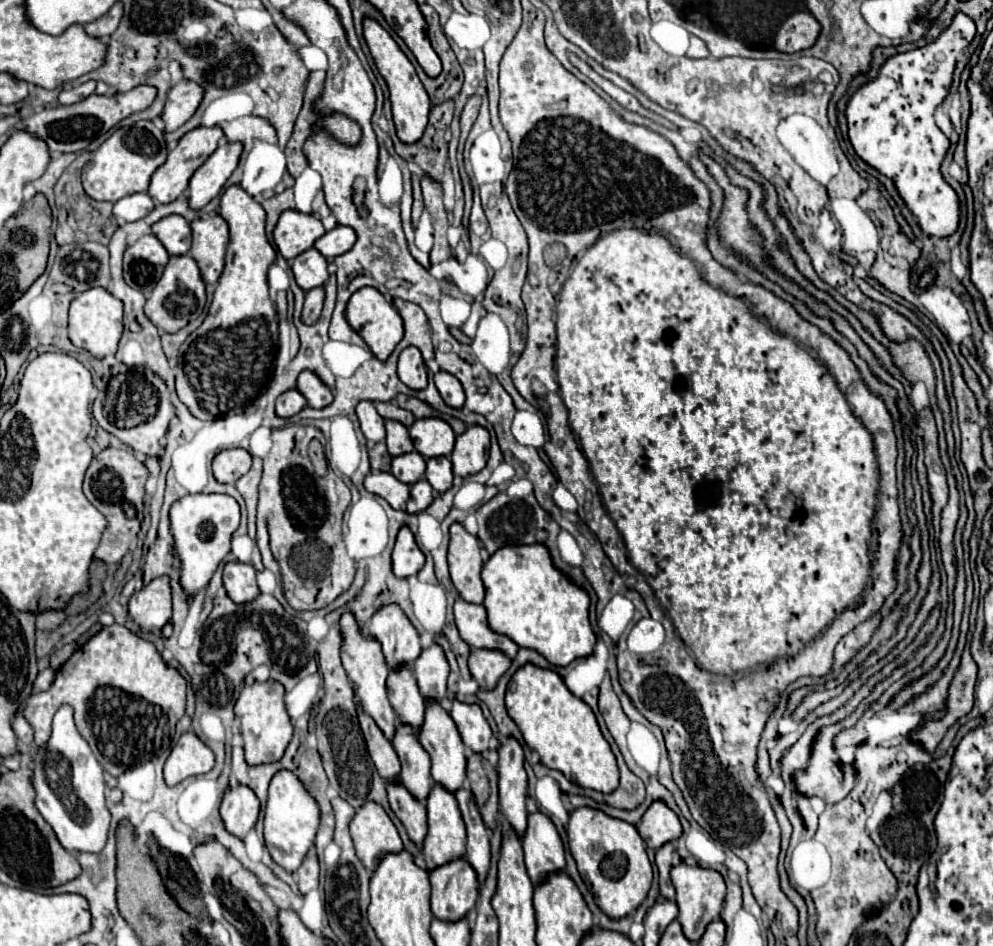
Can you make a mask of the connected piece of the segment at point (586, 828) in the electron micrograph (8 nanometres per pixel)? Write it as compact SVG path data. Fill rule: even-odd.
M577 807L569 813L567 835L571 855L577 861L577 869L583 881L589 885L601 911L605 911L613 919L625 917L629 913L633 915L641 901L647 897L653 879L653 869L637 827L627 821L609 817L599 809Z

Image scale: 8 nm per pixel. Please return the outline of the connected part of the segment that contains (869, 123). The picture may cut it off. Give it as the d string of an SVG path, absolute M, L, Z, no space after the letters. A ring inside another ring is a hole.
M963 13L955 15L955 19L951 21L951 27L945 29L935 43L929 43L921 49L915 49L909 53L899 53L899 55L891 57L881 67L877 79L873 83L863 85L847 105L849 141L851 141L853 149L865 163L869 163L871 167L875 167L877 171L881 171L883 175L887 175L895 181L903 201L909 205L909 209L917 217L923 233L929 237L953 235L961 221L959 197L941 175L941 161L945 159L945 153L949 149L949 139L935 125L933 113L949 95L957 57L973 41L973 37L975 37L975 23Z

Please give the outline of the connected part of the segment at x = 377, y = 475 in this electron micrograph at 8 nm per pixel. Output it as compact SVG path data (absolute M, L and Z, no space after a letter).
M371 471L365 477L365 489L387 499L393 509L401 509L403 503L409 499L411 487L407 483L401 483L399 479L395 479L395 475L387 471Z

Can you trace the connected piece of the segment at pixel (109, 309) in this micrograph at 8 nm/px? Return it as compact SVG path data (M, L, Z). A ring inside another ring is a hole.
M91 287L77 295L69 307L69 339L75 347L87 349L93 357L105 357L117 351L123 331L123 303L103 287Z

